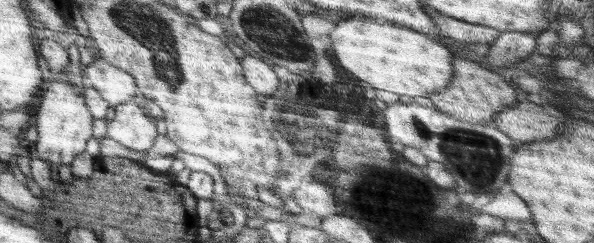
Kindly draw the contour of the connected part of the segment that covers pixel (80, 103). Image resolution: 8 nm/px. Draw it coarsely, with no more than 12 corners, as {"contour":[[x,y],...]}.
{"contour":[[57,71],[33,119],[34,156],[56,175],[85,151],[94,119],[75,75]]}

